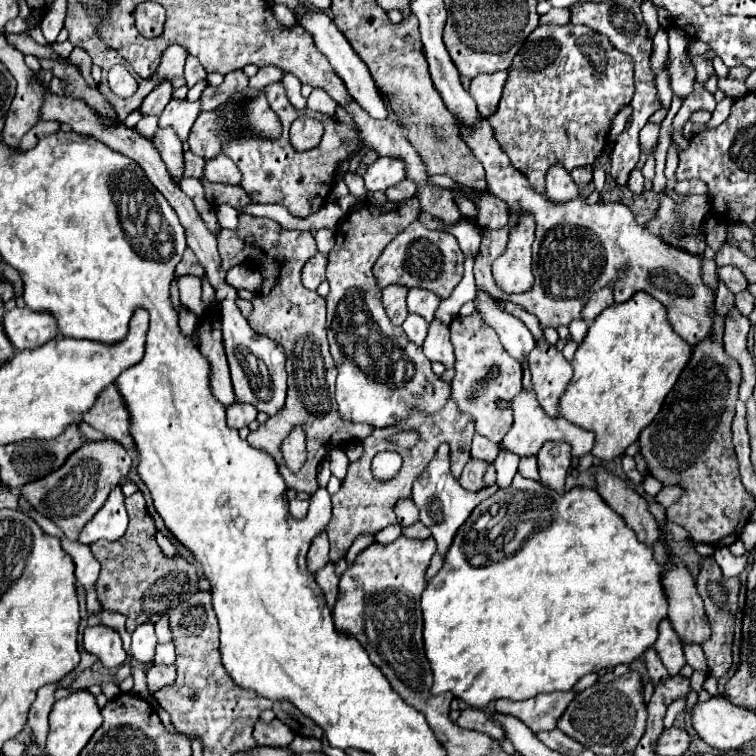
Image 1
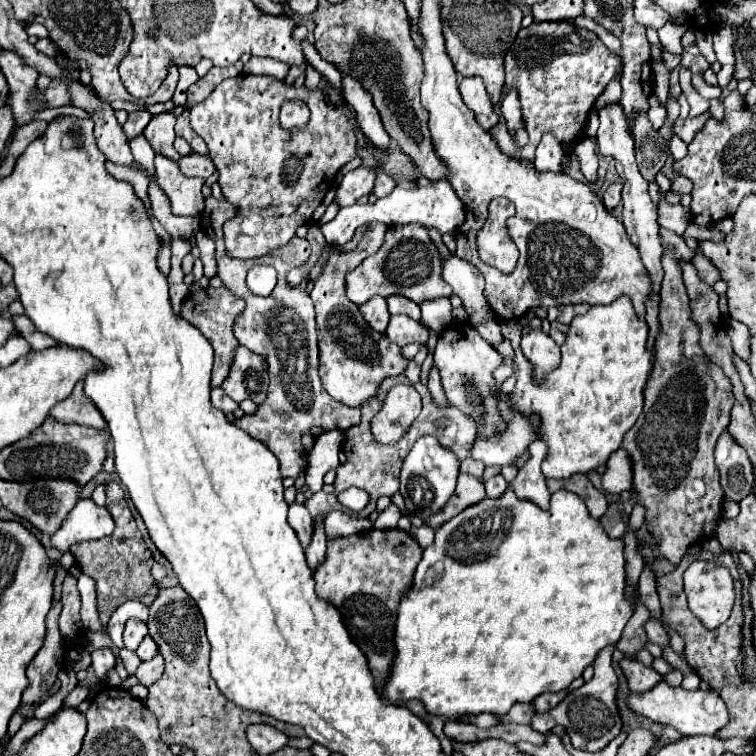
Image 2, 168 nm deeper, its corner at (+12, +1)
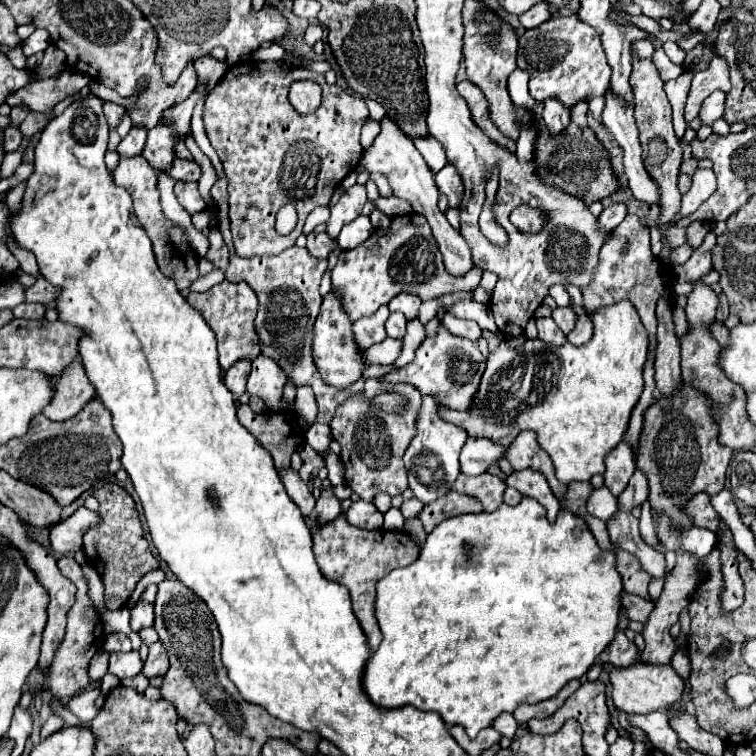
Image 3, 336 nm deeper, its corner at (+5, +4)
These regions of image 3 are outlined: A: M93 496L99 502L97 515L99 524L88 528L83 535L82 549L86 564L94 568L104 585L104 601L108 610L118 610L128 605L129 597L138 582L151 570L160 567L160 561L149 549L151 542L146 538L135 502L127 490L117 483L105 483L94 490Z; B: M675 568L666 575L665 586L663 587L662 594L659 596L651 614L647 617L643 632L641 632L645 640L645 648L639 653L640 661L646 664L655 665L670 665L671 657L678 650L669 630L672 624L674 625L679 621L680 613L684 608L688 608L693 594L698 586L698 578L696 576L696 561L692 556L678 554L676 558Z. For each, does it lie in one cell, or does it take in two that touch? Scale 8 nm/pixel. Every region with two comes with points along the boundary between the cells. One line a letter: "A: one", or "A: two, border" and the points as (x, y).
A: one
B: one

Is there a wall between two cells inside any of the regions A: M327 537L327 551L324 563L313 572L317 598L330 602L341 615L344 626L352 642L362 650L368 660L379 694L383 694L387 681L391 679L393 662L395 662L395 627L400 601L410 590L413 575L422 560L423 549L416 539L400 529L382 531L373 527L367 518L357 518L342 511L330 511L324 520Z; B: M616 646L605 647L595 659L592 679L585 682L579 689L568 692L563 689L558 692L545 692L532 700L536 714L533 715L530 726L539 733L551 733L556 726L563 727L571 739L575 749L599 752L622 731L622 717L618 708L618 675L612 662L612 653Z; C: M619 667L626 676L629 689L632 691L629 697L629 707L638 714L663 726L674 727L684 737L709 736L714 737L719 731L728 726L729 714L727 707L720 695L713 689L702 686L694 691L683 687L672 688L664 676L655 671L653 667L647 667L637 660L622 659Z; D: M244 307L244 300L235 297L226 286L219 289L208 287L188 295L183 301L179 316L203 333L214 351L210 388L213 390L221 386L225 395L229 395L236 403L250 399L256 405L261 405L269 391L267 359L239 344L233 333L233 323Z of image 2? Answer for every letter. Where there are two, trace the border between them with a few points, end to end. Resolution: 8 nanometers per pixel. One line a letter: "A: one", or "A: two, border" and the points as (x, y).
A: two, border (372, 526), (367, 530), (328, 541)
B: two, border (569, 692), (551, 708), (537, 713)
C: two, border (663, 680), (650, 690), (642, 693), (634, 692), (632, 694)
D: two, border (238, 343), (234, 347), (228, 364), (228, 372), (223, 378), (221, 385)

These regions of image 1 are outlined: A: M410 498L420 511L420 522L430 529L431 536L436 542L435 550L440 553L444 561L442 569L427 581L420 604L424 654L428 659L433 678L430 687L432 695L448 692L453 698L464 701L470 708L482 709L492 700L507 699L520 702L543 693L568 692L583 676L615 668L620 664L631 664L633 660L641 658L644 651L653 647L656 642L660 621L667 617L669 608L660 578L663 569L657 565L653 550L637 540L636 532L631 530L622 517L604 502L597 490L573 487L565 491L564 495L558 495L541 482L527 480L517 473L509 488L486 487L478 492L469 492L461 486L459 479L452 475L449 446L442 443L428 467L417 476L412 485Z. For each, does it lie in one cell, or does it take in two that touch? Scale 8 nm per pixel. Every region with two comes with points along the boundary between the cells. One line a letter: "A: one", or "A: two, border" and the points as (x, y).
A: two, border (497, 489), (493, 494), (486, 497), (459, 526), (443, 557)

